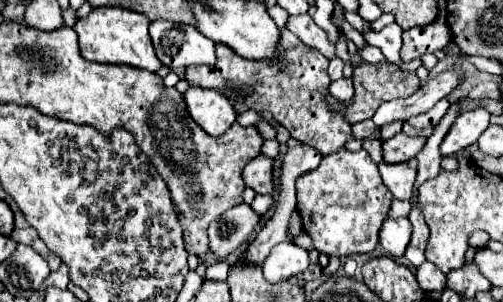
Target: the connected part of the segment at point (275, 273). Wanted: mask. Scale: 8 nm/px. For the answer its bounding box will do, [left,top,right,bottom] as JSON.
[263,240,309,284]

